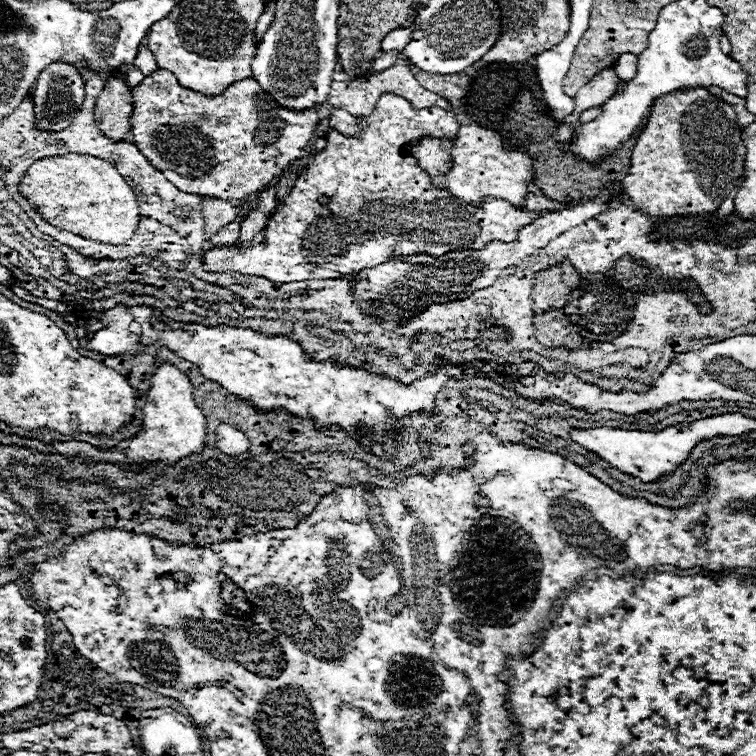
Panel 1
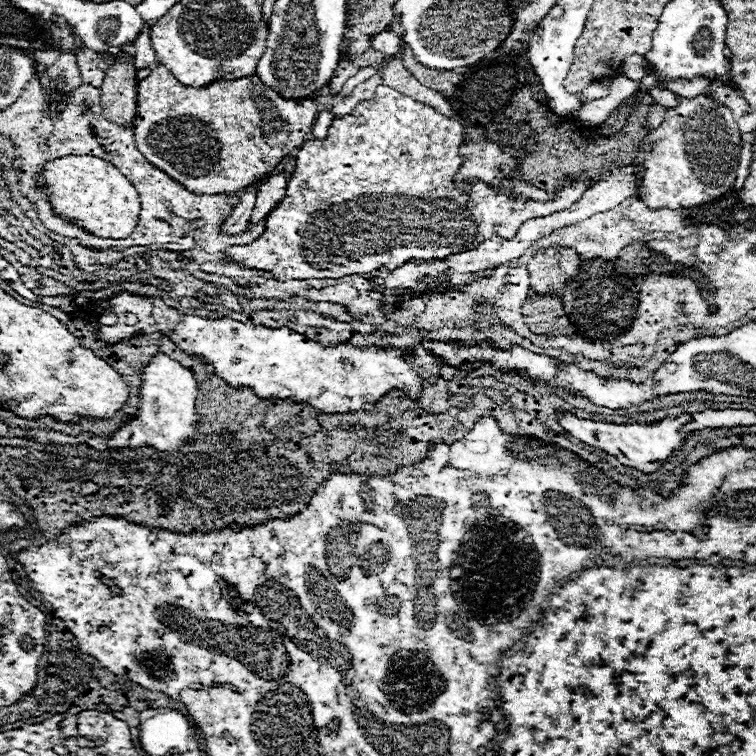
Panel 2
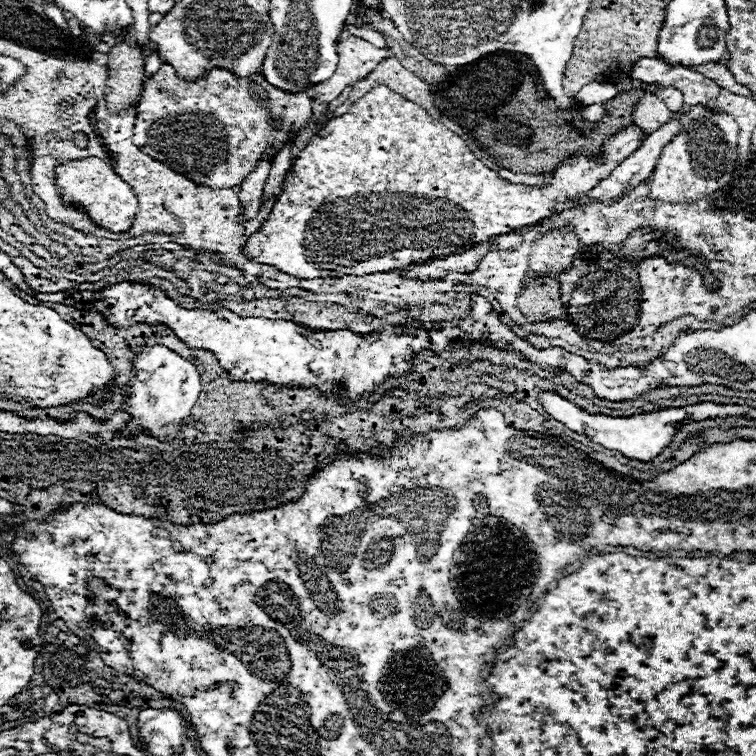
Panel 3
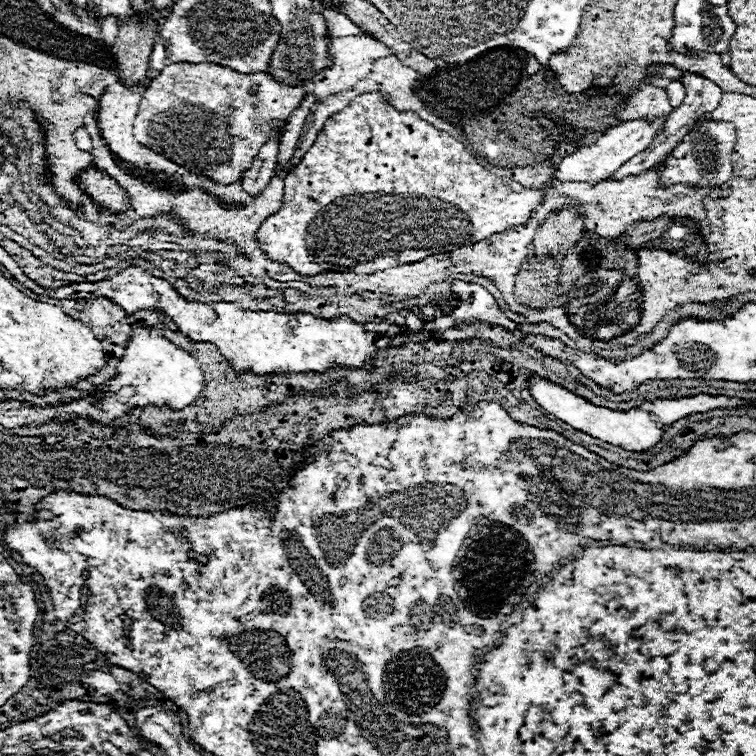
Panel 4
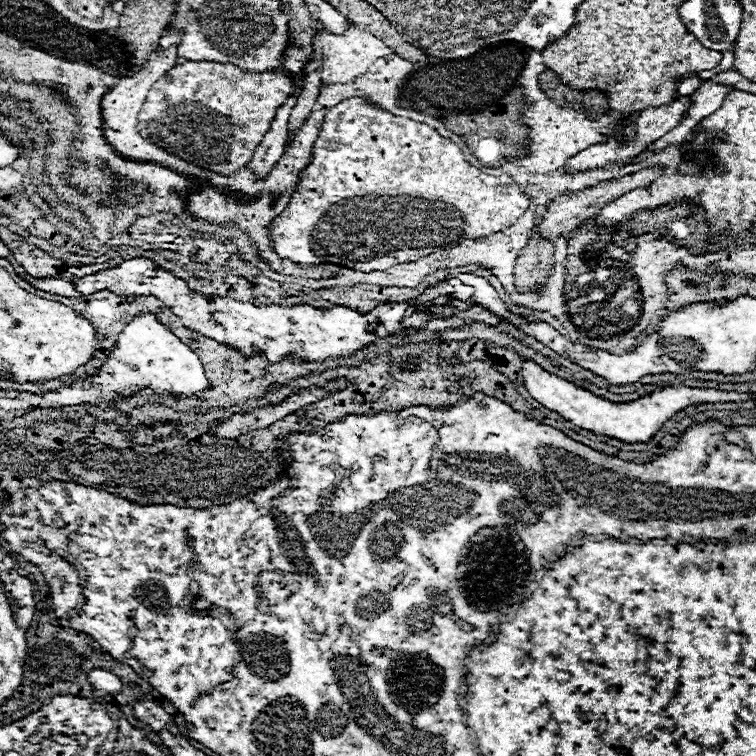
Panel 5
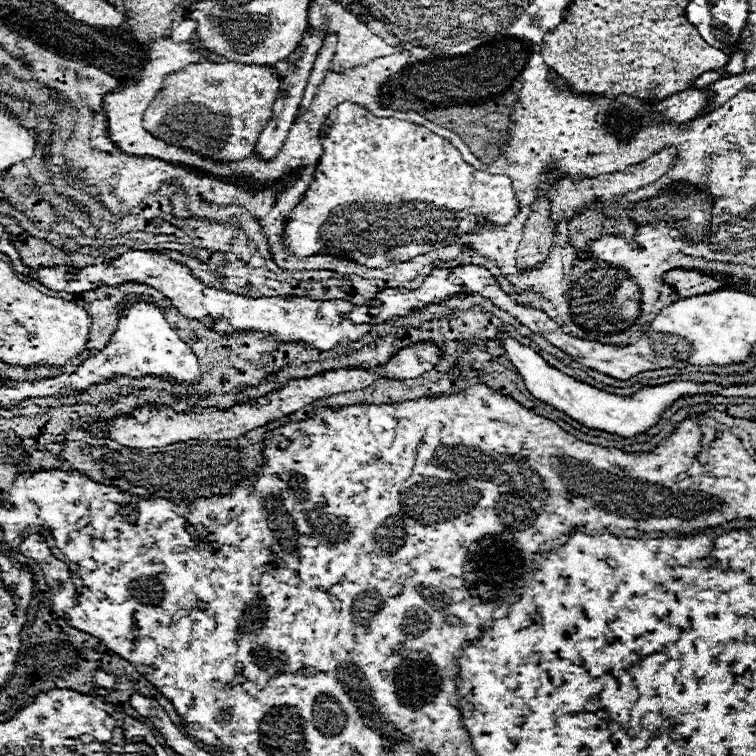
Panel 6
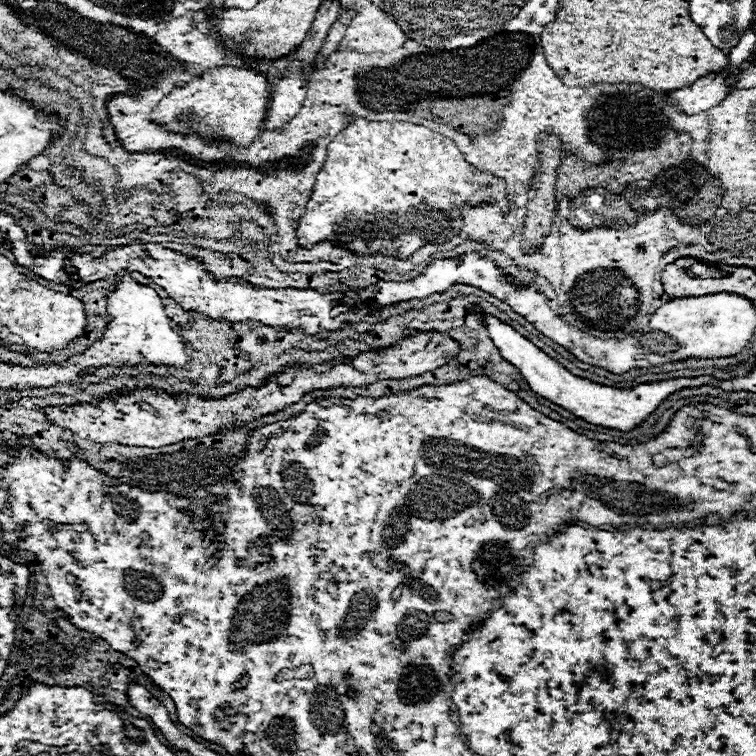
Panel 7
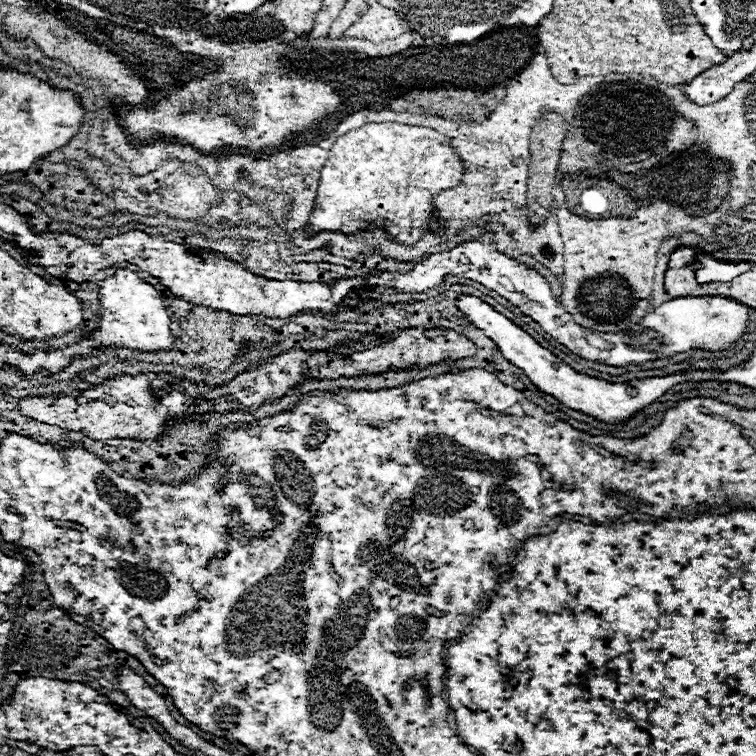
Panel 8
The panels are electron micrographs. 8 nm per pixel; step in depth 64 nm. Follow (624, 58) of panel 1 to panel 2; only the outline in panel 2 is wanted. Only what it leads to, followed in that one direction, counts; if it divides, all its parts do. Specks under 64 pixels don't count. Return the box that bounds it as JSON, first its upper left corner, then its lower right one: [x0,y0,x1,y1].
[620,56,646,80]

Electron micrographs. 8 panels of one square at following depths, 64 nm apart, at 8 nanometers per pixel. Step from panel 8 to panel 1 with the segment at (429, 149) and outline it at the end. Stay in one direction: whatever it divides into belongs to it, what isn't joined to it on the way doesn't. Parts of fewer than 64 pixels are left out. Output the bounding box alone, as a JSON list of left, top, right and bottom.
[204,92,542,282]

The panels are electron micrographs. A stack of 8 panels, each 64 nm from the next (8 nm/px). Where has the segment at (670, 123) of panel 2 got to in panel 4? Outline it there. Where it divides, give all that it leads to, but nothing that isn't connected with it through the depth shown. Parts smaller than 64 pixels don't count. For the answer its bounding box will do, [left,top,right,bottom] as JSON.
[660,120,736,186]

